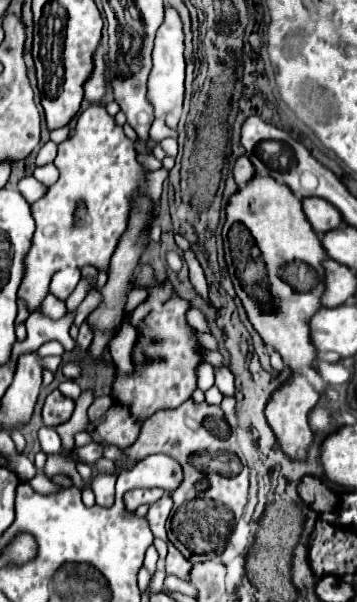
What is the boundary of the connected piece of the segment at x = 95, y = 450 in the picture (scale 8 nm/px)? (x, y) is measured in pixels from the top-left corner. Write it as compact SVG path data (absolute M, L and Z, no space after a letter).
M89 442L87 446L79 448L79 456L81 456L85 462L93 464L93 462L97 462L97 460L103 456L103 446L101 446L101 444L95 444L95 442Z

